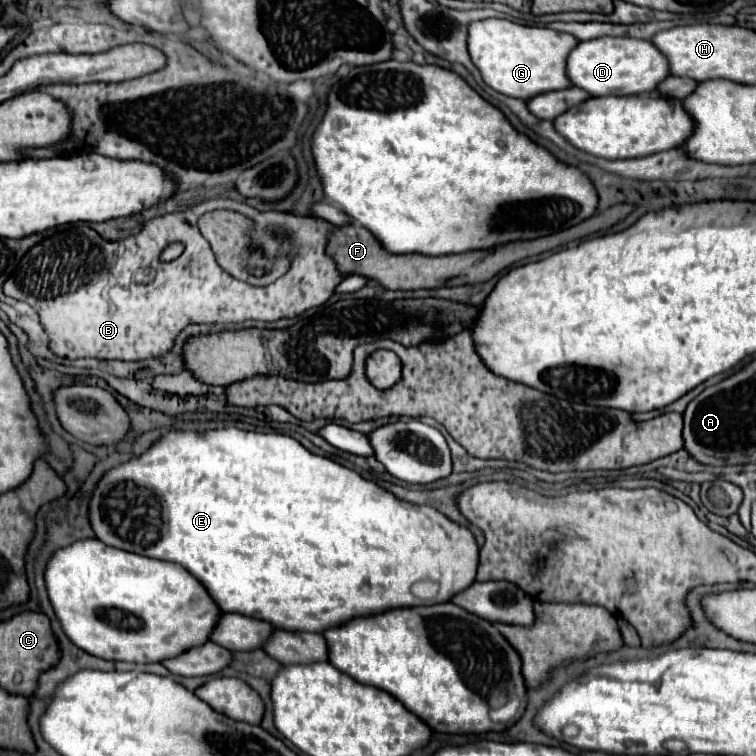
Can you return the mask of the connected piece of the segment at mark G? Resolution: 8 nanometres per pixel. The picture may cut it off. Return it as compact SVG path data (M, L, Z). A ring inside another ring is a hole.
M508 19L474 21L468 29L468 51L474 65L480 69L482 79L492 89L524 101L546 91L572 87L566 75L566 59L578 43L580 41L570 33L546 27L528 27Z

